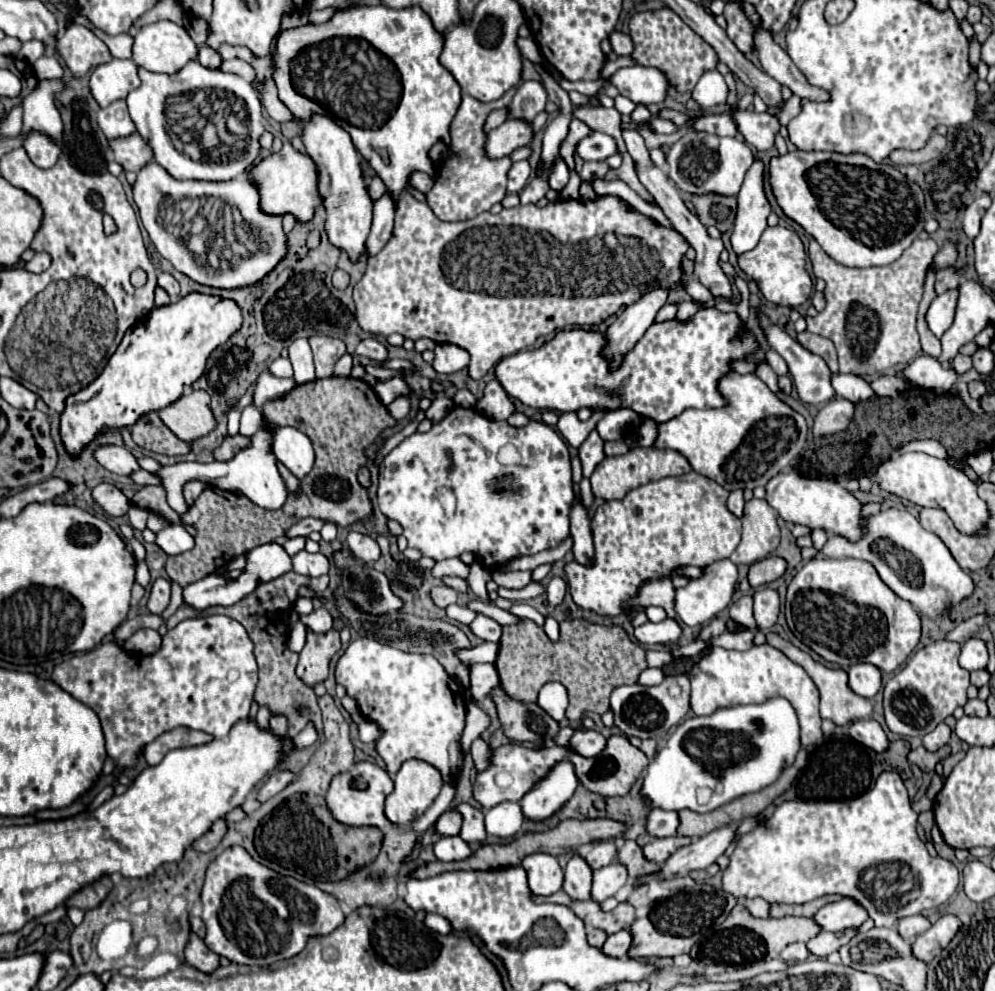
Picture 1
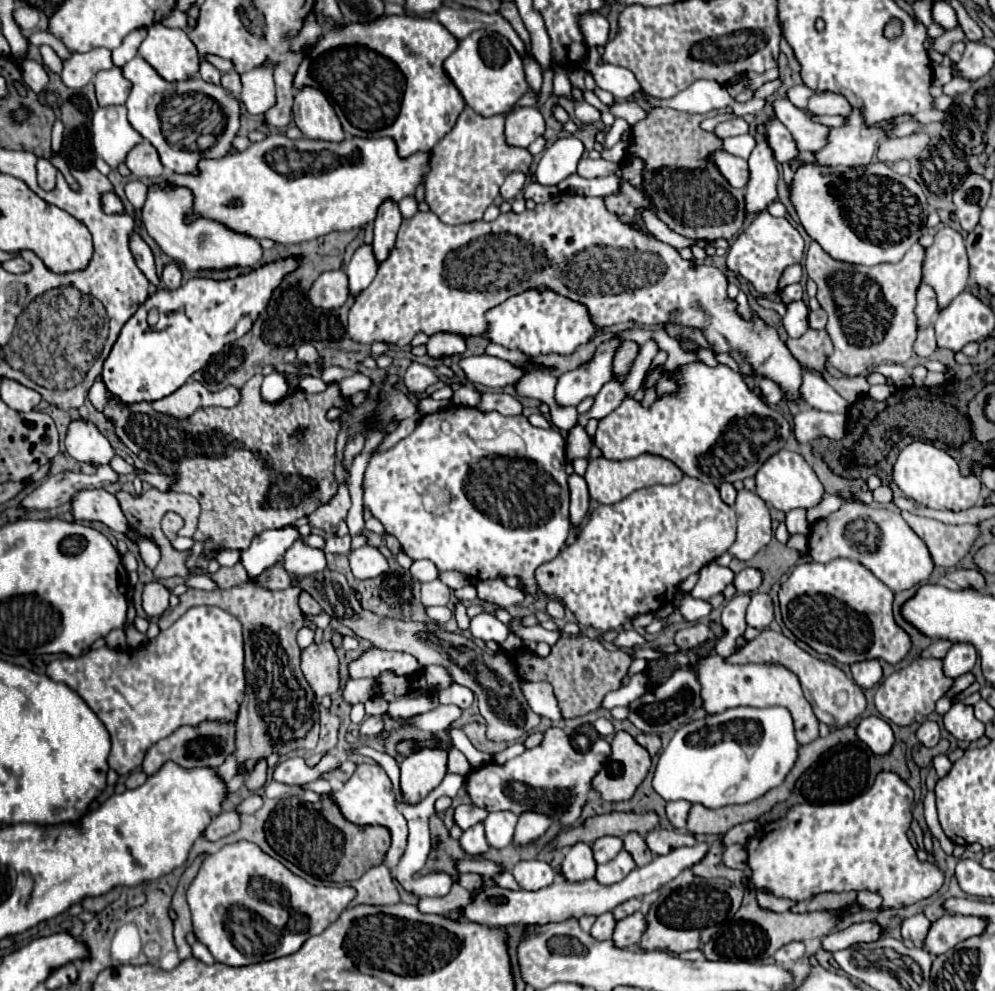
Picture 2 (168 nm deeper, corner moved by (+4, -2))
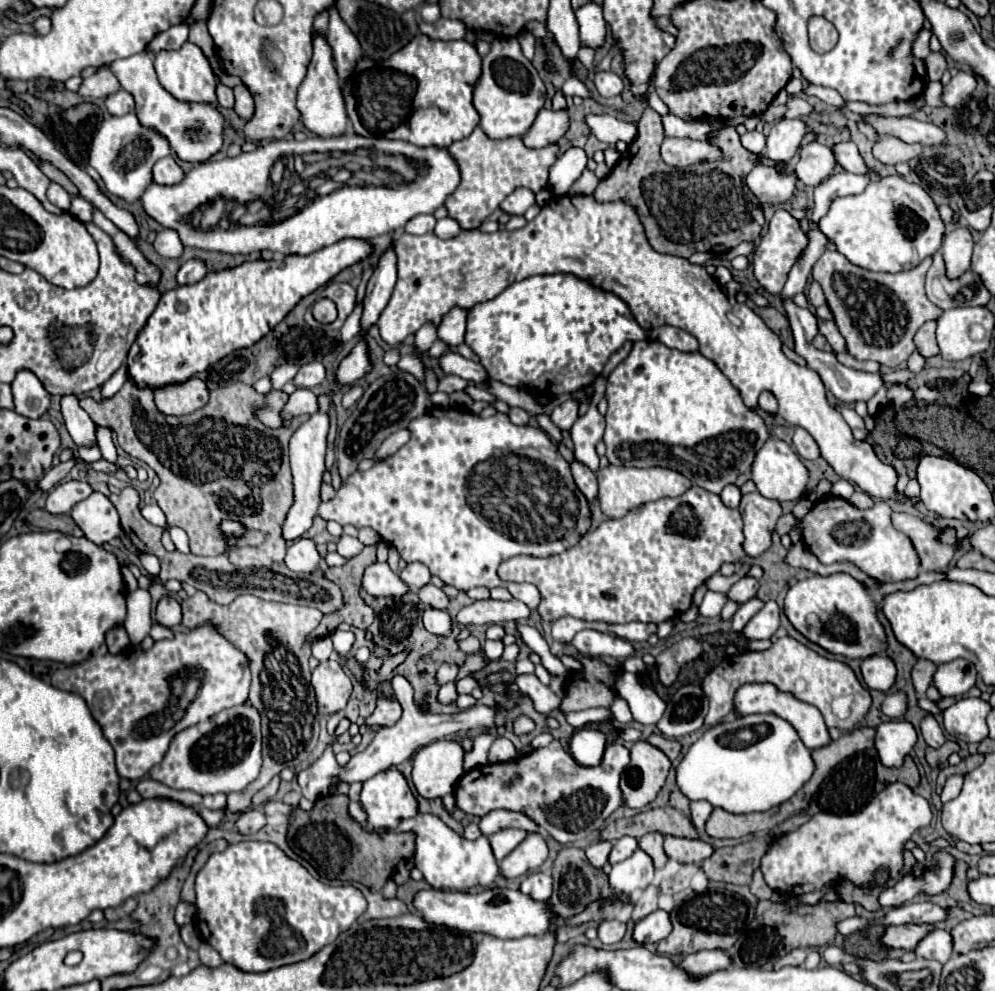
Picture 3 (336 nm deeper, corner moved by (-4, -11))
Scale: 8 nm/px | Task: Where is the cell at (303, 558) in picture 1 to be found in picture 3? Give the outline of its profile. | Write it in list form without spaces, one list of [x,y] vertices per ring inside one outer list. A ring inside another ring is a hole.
[[[302,536],[288,546],[284,562],[294,572],[314,572],[314,568],[320,562],[320,554],[318,554],[314,542],[310,538]]]

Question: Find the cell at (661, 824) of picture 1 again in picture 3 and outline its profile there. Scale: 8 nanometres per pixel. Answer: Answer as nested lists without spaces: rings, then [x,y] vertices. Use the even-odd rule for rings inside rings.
[[[696,800],[696,802],[692,802],[690,810],[692,810],[690,818],[692,818],[694,826],[696,826],[700,832],[704,832],[704,824],[706,824],[708,816],[712,814],[714,806],[712,806],[712,804],[706,804],[706,800]]]

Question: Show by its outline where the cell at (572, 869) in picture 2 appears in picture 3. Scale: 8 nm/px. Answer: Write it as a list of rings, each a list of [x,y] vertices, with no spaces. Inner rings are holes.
[[[600,840],[600,842],[594,842],[592,846],[586,848],[586,858],[590,860],[590,864],[594,868],[602,868],[608,862],[610,850],[612,850],[612,842],[610,840]]]

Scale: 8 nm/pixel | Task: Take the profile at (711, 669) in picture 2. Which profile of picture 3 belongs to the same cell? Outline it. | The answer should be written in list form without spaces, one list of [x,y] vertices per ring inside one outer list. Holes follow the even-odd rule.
[[[744,684],[744,686],[740,686],[738,692],[736,692],[736,698],[734,698],[734,706],[736,706],[738,714],[776,714],[776,716],[780,716],[782,720],[792,724],[792,728],[798,732],[804,746],[810,748],[810,750],[822,748],[822,746],[832,742],[828,728],[824,724],[824,718],[822,718],[818,708],[796,700],[792,694],[780,692],[772,684]]]

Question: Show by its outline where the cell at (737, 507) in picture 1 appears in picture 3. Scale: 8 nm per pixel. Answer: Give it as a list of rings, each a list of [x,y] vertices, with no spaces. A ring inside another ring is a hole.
[[[728,484],[728,486],[726,486],[722,492],[720,492],[720,498],[722,498],[722,502],[724,502],[726,506],[730,506],[730,508],[738,508],[742,494],[740,494],[738,486]]]

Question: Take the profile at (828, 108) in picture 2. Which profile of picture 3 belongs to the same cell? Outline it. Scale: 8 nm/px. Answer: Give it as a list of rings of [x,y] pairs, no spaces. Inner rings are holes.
[[[866,116],[870,126],[880,134],[898,136],[904,142],[920,142],[922,146],[942,146],[946,144],[946,132],[930,122],[920,122],[914,118],[884,118],[884,116]]]

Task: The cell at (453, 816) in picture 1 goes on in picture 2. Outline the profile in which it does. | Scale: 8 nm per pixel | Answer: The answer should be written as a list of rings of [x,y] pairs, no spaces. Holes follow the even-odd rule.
[[[458,805],[456,811],[454,811],[454,823],[456,823],[462,831],[466,831],[468,827],[476,825],[478,821],[484,821],[486,815],[488,815],[488,813],[486,813],[484,809],[480,809],[480,807],[476,807],[476,805]]]

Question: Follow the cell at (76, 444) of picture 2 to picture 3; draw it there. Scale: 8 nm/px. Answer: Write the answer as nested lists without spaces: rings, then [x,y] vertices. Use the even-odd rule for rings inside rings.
[[[74,394],[62,396],[60,406],[62,406],[64,424],[66,424],[72,440],[74,440],[74,444],[76,446],[92,446],[92,444],[96,444],[96,424],[80,408],[78,398]]]

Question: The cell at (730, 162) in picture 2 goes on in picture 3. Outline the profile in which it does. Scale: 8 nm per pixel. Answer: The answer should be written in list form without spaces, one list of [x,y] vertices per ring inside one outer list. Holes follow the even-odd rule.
[[[756,166],[748,178],[746,184],[750,192],[762,202],[762,204],[782,204],[788,202],[794,196],[798,176],[796,172],[776,170],[774,166]]]

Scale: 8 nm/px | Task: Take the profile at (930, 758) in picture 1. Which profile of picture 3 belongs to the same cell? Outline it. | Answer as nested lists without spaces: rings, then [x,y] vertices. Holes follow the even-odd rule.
[[[948,740],[942,748],[926,748],[926,760],[930,766],[942,766],[952,752],[958,752],[958,744]]]

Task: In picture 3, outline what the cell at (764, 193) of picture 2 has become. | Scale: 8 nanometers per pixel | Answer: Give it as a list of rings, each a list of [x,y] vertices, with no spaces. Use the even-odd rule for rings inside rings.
[[[800,118],[778,120],[766,138],[766,156],[784,162],[796,154],[796,148],[806,134],[806,122]]]

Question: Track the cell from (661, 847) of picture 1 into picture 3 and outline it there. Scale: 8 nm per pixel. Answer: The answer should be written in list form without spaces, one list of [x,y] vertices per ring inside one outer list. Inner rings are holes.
[[[666,836],[664,850],[666,850],[668,858],[678,860],[682,864],[688,864],[688,862],[700,864],[714,852],[712,844],[708,844],[704,840],[690,840],[690,838],[676,838],[676,836]]]

